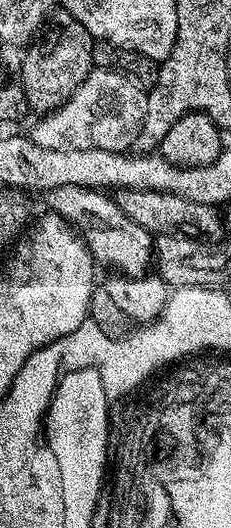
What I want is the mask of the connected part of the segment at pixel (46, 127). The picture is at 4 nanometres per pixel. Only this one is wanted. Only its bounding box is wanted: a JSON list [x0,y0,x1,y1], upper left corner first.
[29,69,148,153]

